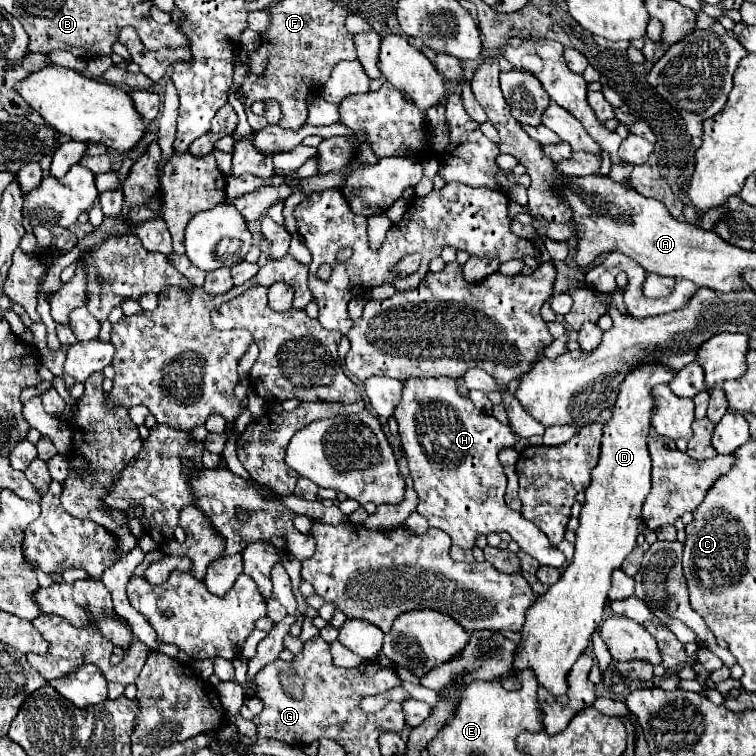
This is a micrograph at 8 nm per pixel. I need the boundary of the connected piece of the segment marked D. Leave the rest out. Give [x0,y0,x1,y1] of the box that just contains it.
[500,363,676,697]

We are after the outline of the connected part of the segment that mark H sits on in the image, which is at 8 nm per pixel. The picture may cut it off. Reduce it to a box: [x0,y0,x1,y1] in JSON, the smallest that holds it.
[394,377,564,567]

